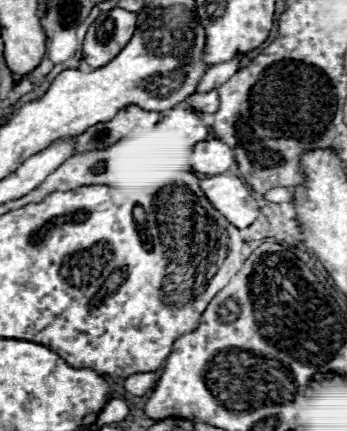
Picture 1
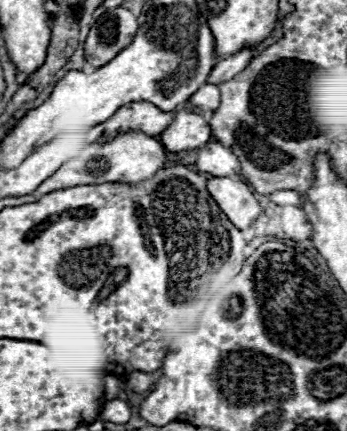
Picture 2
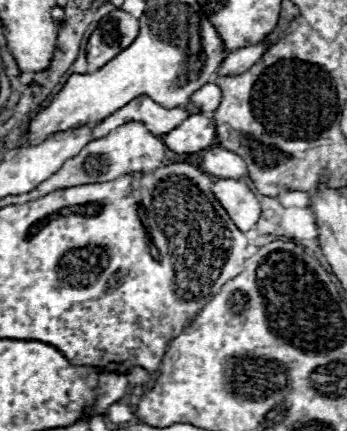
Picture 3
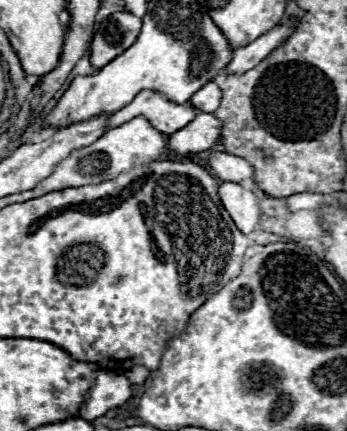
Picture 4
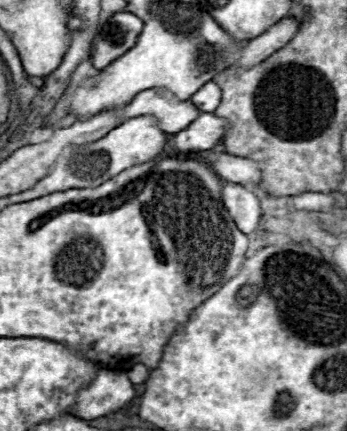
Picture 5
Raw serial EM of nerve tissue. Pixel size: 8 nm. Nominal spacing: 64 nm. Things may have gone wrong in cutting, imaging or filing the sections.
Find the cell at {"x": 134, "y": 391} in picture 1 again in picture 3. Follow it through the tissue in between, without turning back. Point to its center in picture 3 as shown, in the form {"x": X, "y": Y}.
{"x": 138, "y": 378}

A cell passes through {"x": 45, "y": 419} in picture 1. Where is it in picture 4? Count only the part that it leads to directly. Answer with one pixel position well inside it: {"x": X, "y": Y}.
{"x": 9, "y": 387}

